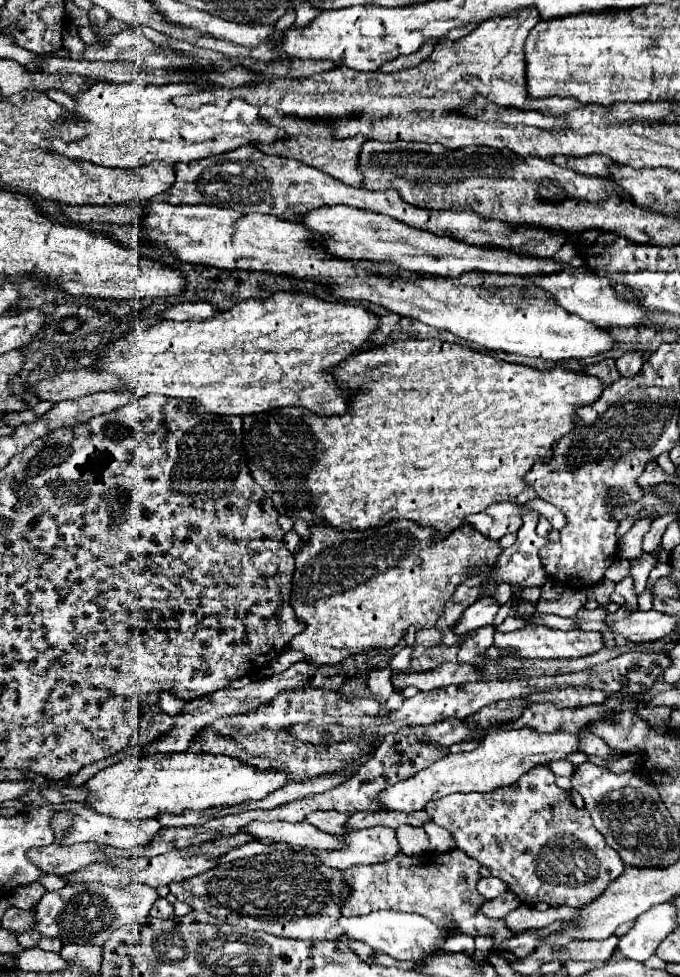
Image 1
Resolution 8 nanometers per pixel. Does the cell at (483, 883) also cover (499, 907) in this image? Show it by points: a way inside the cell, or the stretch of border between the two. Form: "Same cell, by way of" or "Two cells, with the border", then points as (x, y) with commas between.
Two cells, with the border (485, 901), (494, 900), (494, 898), (498, 898), (498, 896), (501, 896), (502, 894), (504, 894), (504, 892), (508, 891)

